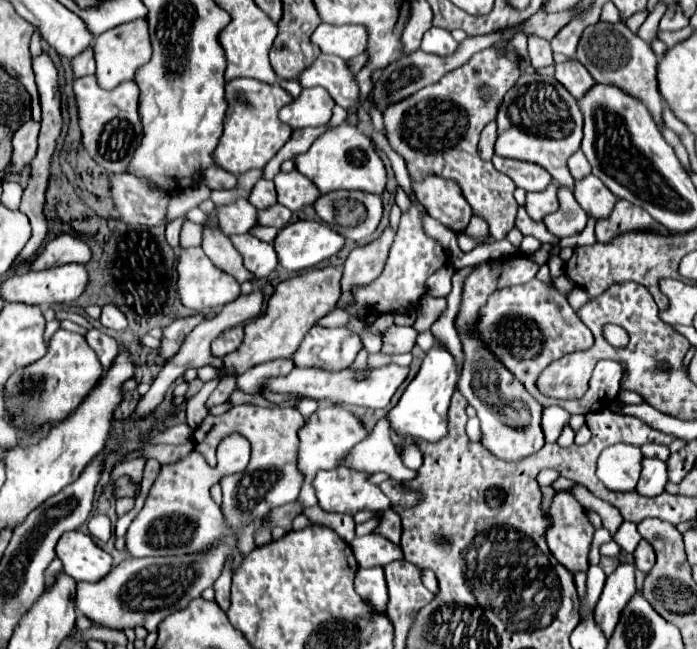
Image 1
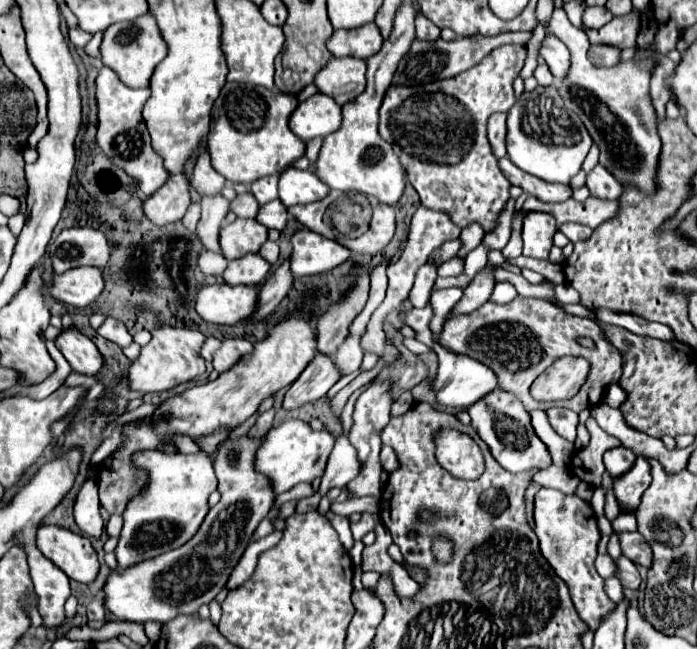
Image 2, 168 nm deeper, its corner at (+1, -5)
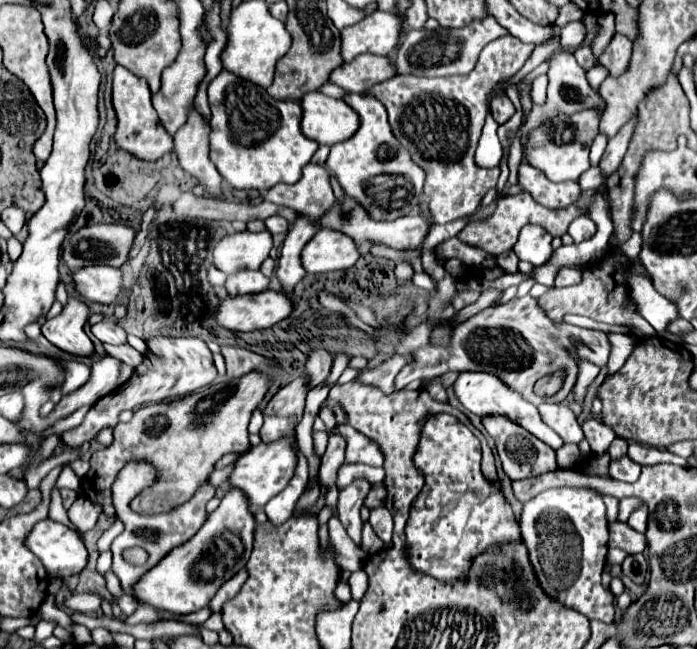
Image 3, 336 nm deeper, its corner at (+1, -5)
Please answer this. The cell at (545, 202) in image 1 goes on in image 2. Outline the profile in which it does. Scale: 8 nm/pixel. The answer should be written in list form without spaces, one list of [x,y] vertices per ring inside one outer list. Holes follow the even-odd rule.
[[[527,213],[523,219],[523,255],[549,259],[549,249],[555,235],[555,219],[549,213]]]

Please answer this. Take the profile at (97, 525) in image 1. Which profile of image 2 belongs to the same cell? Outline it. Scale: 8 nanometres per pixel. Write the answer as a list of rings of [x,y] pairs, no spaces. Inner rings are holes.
[[[85,481],[81,491],[77,493],[73,517],[75,517],[77,527],[91,537],[99,537],[103,533],[103,519],[101,519],[101,513],[99,513],[99,507],[101,505],[99,505],[95,481]]]

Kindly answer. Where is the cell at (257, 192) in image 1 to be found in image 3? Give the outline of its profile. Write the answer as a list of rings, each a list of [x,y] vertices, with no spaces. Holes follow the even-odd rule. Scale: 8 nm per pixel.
[[[273,215],[273,217],[269,217],[267,221],[265,221],[265,225],[267,225],[267,231],[269,233],[287,233],[289,231],[289,223],[287,223],[287,219],[283,219],[283,217],[279,217],[279,215]]]

